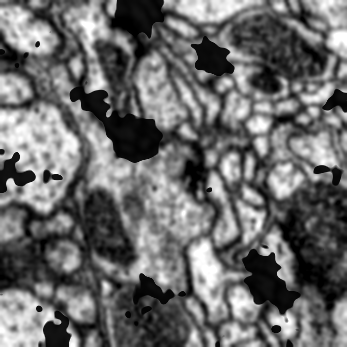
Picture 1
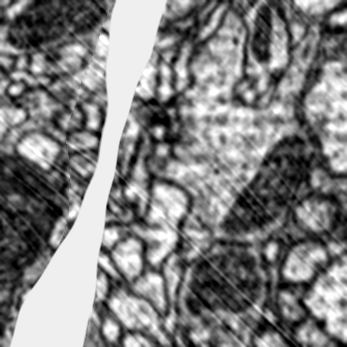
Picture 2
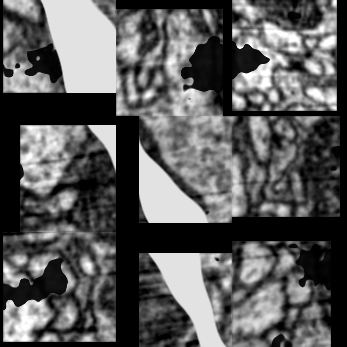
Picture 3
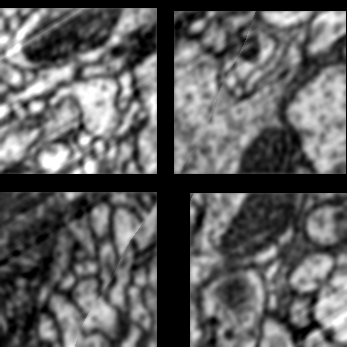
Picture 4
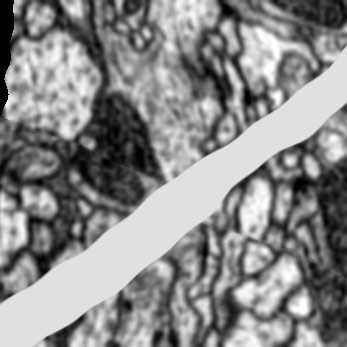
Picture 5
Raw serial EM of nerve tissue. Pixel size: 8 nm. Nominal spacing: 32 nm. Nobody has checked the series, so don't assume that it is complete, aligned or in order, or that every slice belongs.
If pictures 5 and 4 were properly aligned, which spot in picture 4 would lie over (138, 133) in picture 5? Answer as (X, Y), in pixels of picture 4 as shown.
(252, 159)

